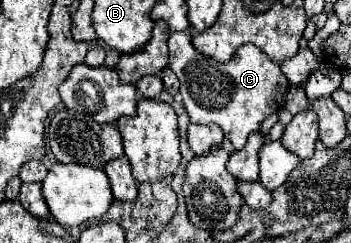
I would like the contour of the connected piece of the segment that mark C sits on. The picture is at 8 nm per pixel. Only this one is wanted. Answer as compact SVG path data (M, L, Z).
M189 29L169 35L169 67L181 81L183 107L193 123L219 125L225 133L225 139L229 139L235 149L243 149L249 133L259 133L261 123L273 111L281 109L289 83L281 73L279 63L269 59L253 43L241 45L227 63L219 63L201 55L191 45L191 37L193 33Z

